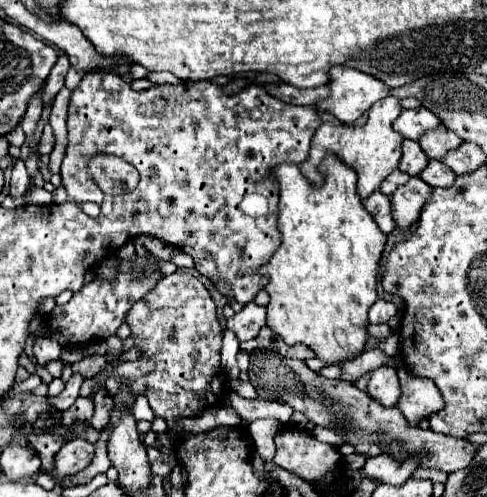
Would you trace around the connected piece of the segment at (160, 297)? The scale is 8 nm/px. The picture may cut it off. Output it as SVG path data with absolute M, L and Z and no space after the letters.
M187 272L163 276L161 282L129 310L127 324L131 326L135 346L141 348L145 358L121 362L115 368L105 384L111 394L121 382L129 384L135 396L139 392L147 394L151 410L155 416L165 418L169 428L175 428L175 420L181 416L201 414L207 396L215 396L215 392L217 396L223 396L219 364L223 332L217 322L211 294L199 278Z

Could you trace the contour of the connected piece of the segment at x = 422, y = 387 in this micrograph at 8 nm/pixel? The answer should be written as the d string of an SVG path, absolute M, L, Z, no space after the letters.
M399 368L399 382L403 396L397 402L397 408L405 412L405 418L409 418L415 426L421 418L427 418L433 410L441 410L443 398L437 390L437 386L423 378L413 378L409 370Z

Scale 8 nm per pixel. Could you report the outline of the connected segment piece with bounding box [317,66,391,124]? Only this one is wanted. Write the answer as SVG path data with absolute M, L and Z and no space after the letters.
M349 66L333 68L329 88L331 96L317 102L317 108L331 112L345 124L353 124L367 114L377 100L391 94L391 88L385 82Z

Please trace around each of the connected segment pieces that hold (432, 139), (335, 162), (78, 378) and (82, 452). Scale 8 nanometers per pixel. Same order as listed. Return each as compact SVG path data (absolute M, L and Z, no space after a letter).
M435 130L435 132L429 132L425 134L425 138L419 138L419 144L423 146L423 152L433 158L433 160L441 160L445 158L445 154L449 150L455 150L457 146L461 146L461 138L457 134L453 134L451 130Z
M329 152L317 170L323 176L323 184L319 186L309 182L297 164L279 164L271 170L271 180L279 186L281 246L267 264L259 266L257 272L269 280L265 286L271 298L267 306L267 326L289 344L307 344L315 350L317 358L325 362L341 362L361 352L367 340L367 310L379 300L375 290L377 266L387 236L377 228L377 222L373 222L373 216L365 210L355 188L357 172L353 168Z
M73 374L73 376L69 378L69 382L65 384L65 390L63 390L59 396L53 398L53 406L55 406L57 410L67 410L67 408L79 398L79 388L81 388L83 382L85 382L85 376Z
M73 438L69 440L57 454L55 454L55 474L65 476L65 474L77 474L83 468L87 468L95 456L95 446L93 442L85 438Z

